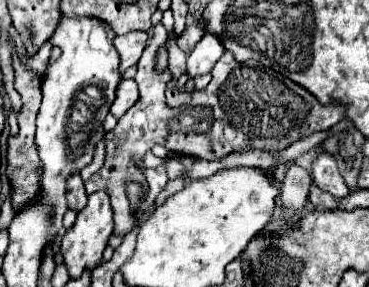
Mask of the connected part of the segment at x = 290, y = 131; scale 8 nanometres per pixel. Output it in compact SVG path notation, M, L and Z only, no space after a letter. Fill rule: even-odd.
M160 23L160 25L156 25L156 27L152 29L150 41L148 41L146 49L144 49L144 53L142 53L142 57L140 57L140 61L138 61L138 73L136 73L134 81L138 83L138 93L140 93L140 97L138 97L138 101L118 119L118 125L114 127L114 131L108 131L108 133L106 133L106 163L104 163L104 167L102 167L98 173L94 173L94 175L86 181L86 193L88 193L88 195L94 193L94 191L106 191L106 193L108 193L110 205L112 205L112 211L114 211L114 233L116 233L116 235L126 235L126 233L132 229L134 215L136 215L136 211L130 211L130 203L128 203L128 199L126 199L126 195L124 195L124 183L126 183L126 181L142 181L144 187L146 187L146 191L148 191L148 183L143 174L144 165L142 162L142 155L144 155L146 151L150 151L152 145L160 143L160 145L164 145L168 151L172 151L174 155L192 155L192 157L200 157L200 159L208 159L208 161L222 159L222 157L226 157L226 155L230 155L230 153L234 153L234 151L248 151L248 149L260 149L260 151L270 151L270 153L274 153L274 151L284 151L284 149L286 149L288 145L292 145L294 141L298 141L298 139L302 139L302 137L308 137L308 135L312 135L312 133L316 133L316 131L328 131L330 127L334 127L334 125L340 121L340 117L344 117L344 105L336 105L336 103L334 103L334 105L322 107L322 105L314 99L314 95L310 95L304 87L298 87L298 85L296 85L294 81L290 81L288 77L282 77L278 71L272 71L270 67L266 69L262 63L238 63L230 51L226 51L226 53L220 57L220 61L214 65L214 69L212 69L212 81L210 81L204 89L200 89L200 91L198 91L198 89L192 89L192 93L190 93L192 99L190 99L190 103L186 105L186 109L184 109L184 107L172 109L172 107L168 107L166 101L164 101L164 89L166 89L166 85L171 81L172 77L169 67L167 66L165 71L157 71L155 67L158 47L162 47L164 43L166 43L166 29L164 29L162 23ZM130 158L133 160L135 159L138 165L134 167L134 164L130 162Z

